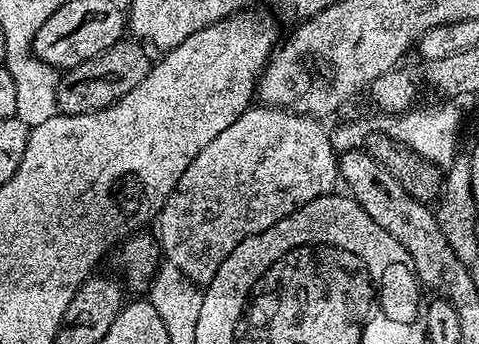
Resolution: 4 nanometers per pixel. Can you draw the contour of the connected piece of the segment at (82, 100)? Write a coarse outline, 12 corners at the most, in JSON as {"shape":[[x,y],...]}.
{"shape":[[121,39],[63,70],[57,110],[82,115],[134,91],[154,64]]}

